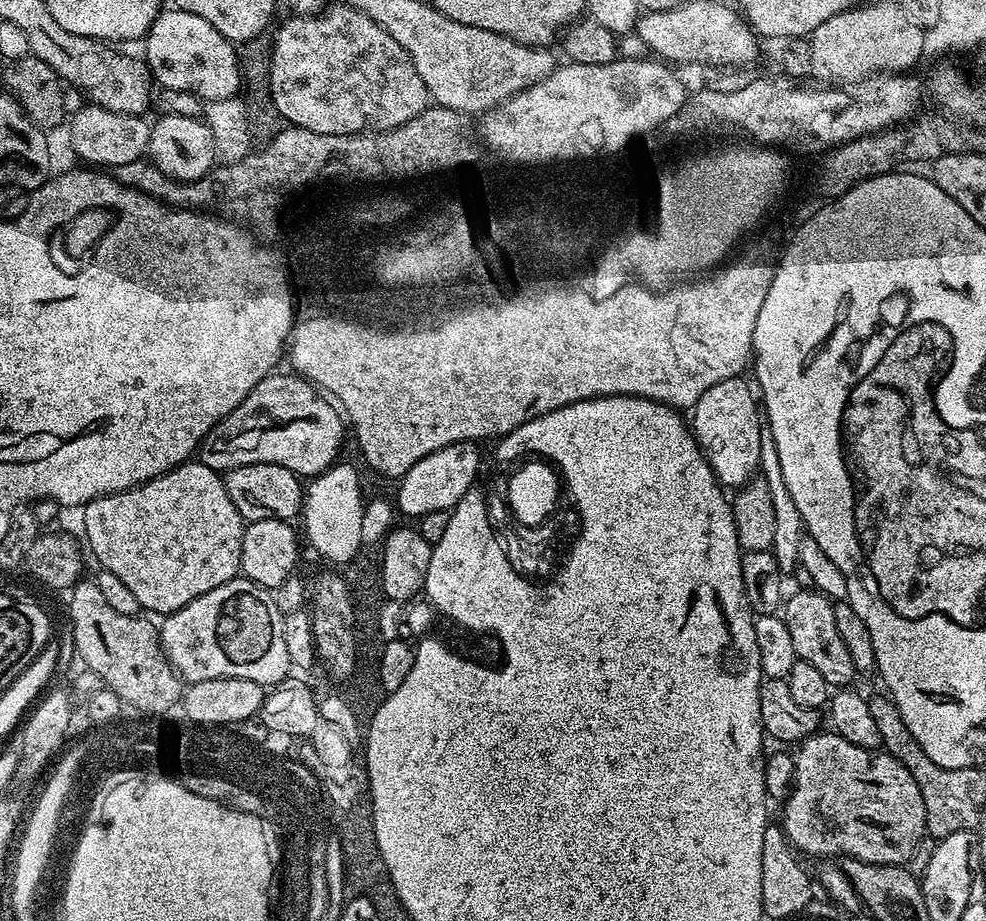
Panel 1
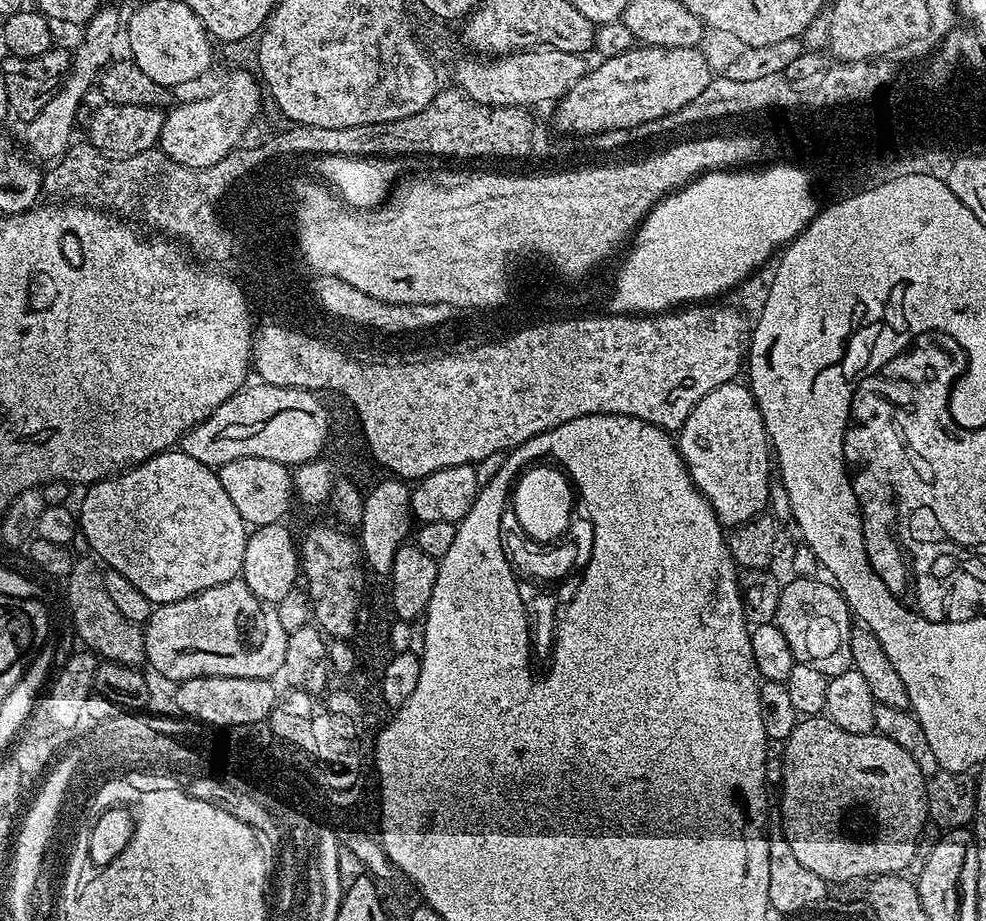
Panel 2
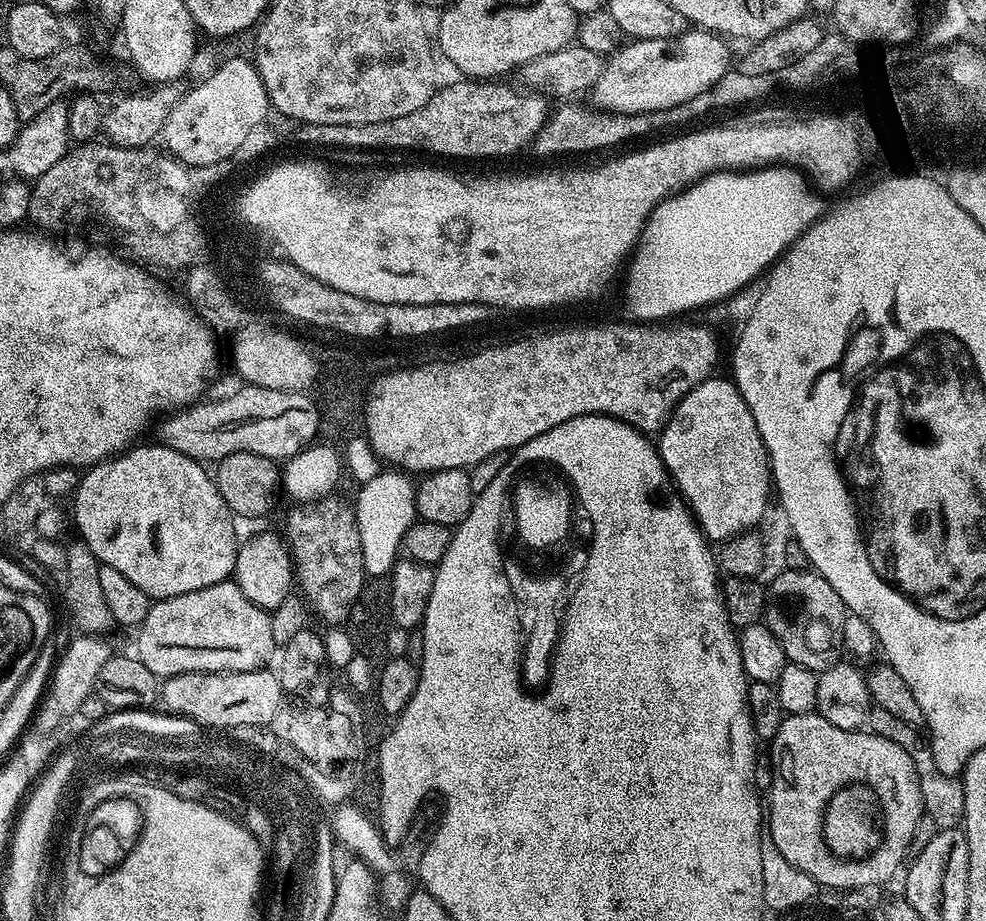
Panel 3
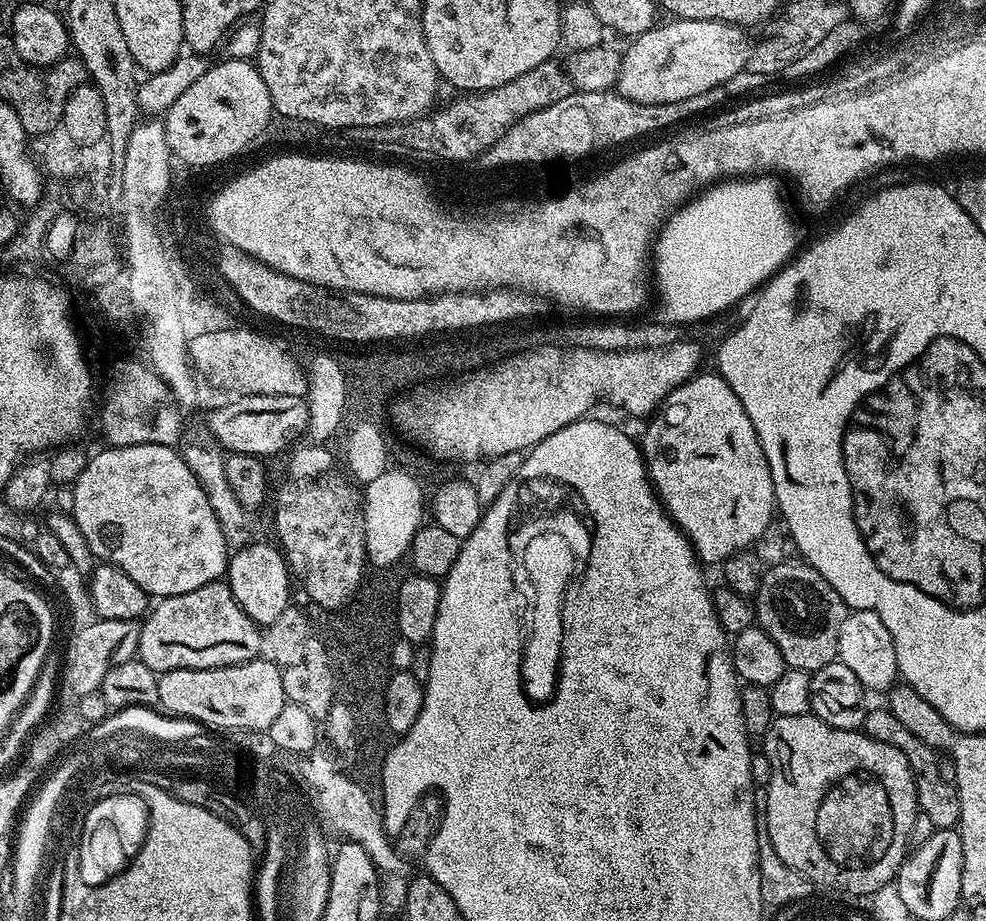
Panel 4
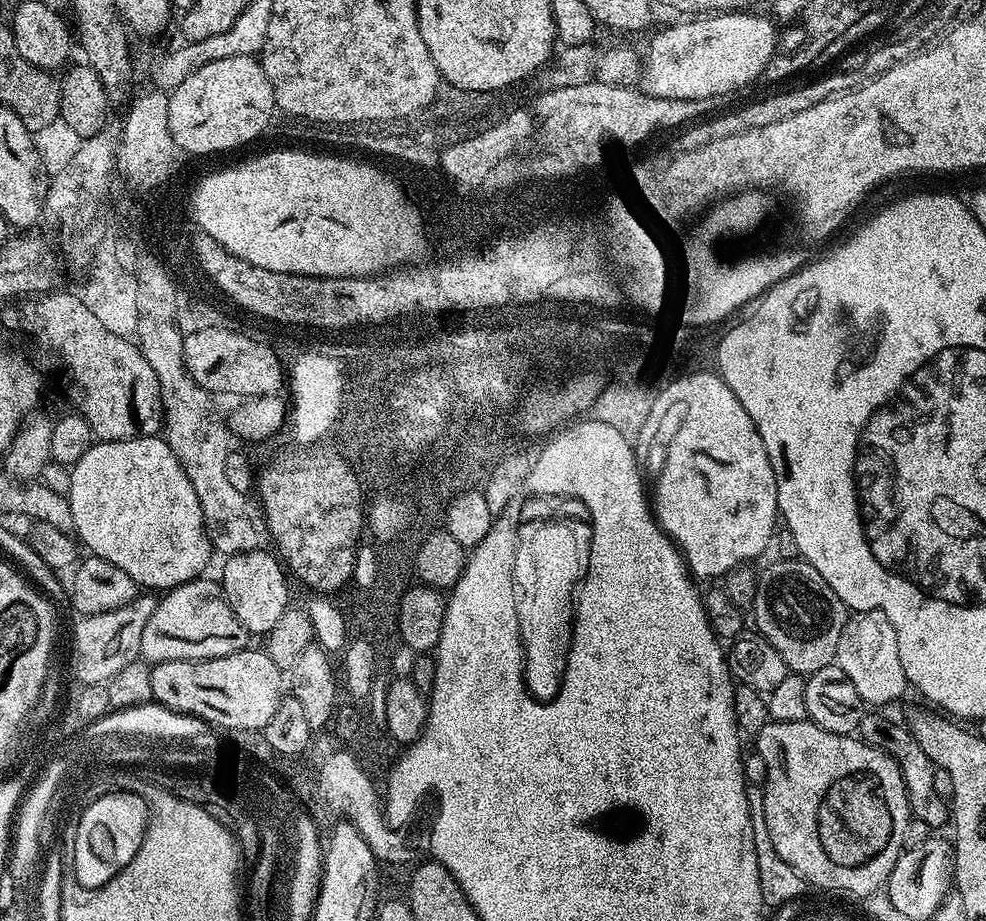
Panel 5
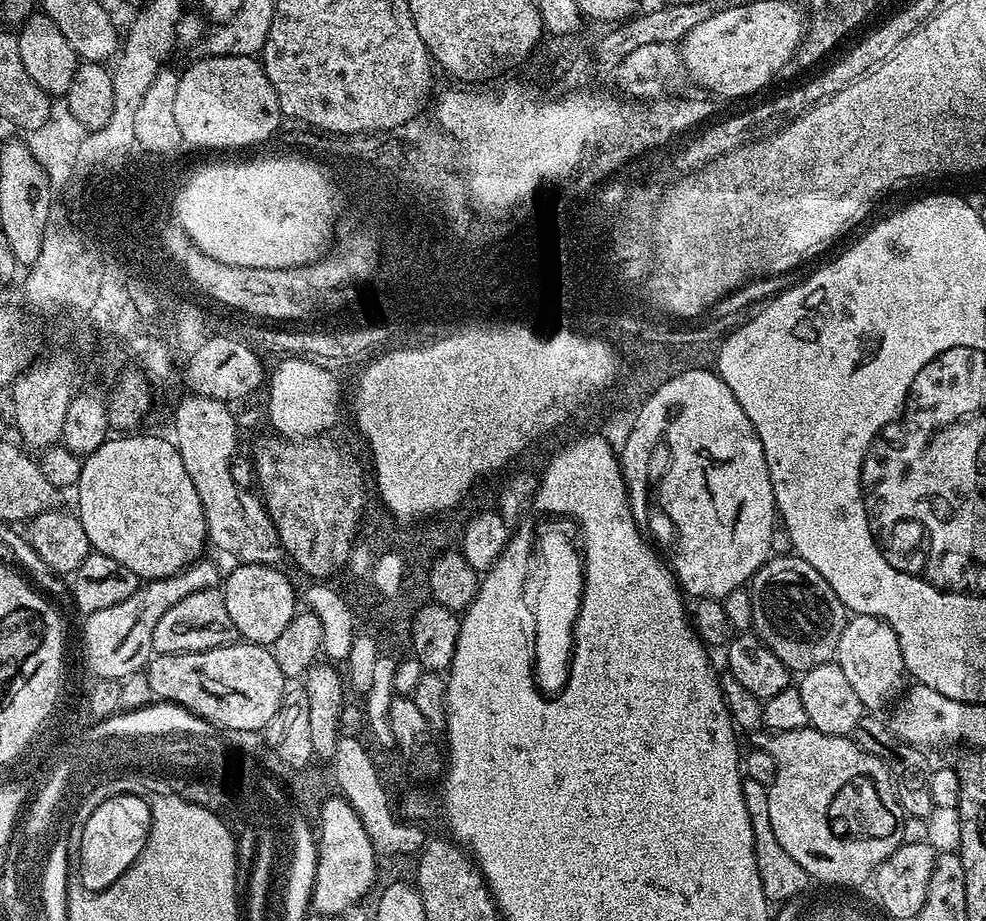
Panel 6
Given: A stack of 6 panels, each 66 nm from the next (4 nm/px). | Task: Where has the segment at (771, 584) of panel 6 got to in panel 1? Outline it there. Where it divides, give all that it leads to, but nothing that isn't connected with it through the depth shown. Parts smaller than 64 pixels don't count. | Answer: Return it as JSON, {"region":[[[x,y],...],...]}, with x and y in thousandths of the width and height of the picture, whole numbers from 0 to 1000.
{"region":[[[829,641],[820,642],[807,643],[800,651],[798,648],[793,656],[793,671],[801,684],[801,693],[805,693],[807,711],[810,716],[822,719],[822,723],[826,723],[826,727],[831,727],[834,731],[834,736],[838,736],[840,744],[863,744],[865,742],[864,733],[867,732],[870,721],[869,718],[864,716],[864,710],[858,701],[858,697],[854,695],[854,688],[850,688],[850,675],[846,675],[846,662],[844,661],[845,653],[835,643]]]}

